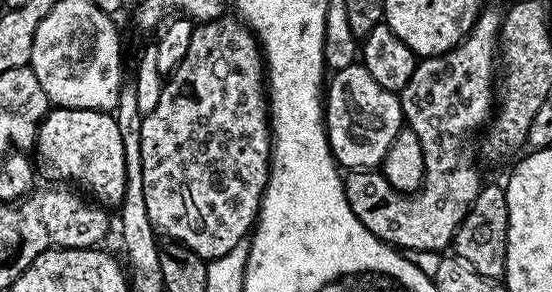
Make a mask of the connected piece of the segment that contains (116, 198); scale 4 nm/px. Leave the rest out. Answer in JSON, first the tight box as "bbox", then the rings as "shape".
{"bbox":[36,109,126,208],"shape":[[[51,109],[39,125],[37,152],[36,170],[41,177],[43,174],[50,178],[46,180],[54,184],[73,184],[107,208],[122,205],[126,184],[124,145],[113,113],[104,110]]]}

